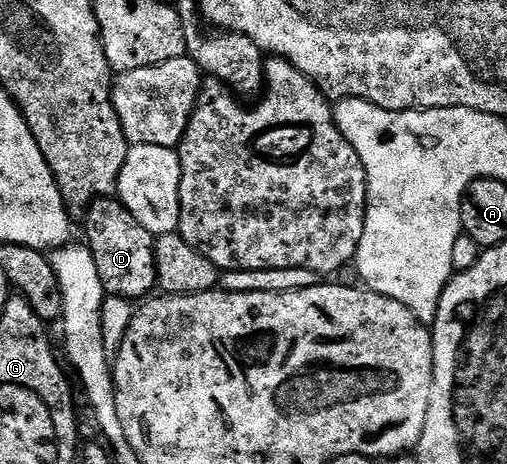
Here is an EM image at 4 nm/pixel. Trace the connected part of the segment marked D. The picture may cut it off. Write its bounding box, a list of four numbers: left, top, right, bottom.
[85,196,159,299]

